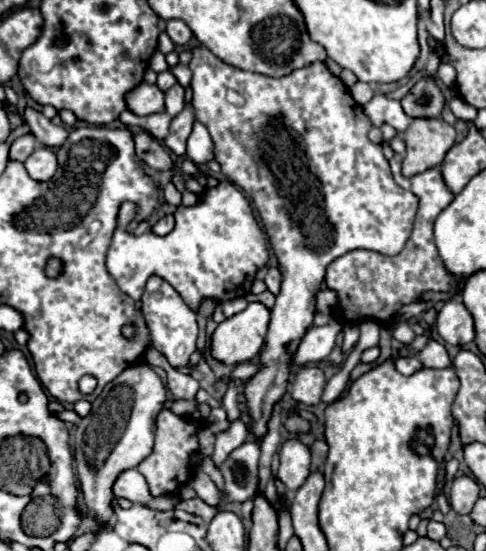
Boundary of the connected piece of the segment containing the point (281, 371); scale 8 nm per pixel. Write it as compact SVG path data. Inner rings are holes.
M198 46L192 50L192 60L188 66L192 70L190 88L194 96L194 116L208 128L214 140L214 158L218 160L222 174L252 198L282 272L282 286L272 308L266 346L258 360L260 368L244 386L246 408L252 420L250 432L256 436L256 440L260 440L268 434L268 422L274 406L286 394L292 374L292 358L304 334L312 326L316 314L316 292L324 282L328 264L358 248L396 256L410 238L418 198L410 190L396 186L390 164L382 154L382 146L372 144L366 136L372 128L370 120L364 116L364 112L360 112L360 106L350 96L350 90L326 68L324 62L314 62L294 70L284 78L270 78L256 72L238 70L216 58L208 48ZM228 90L238 92L244 98L244 104L236 106L228 102Z

